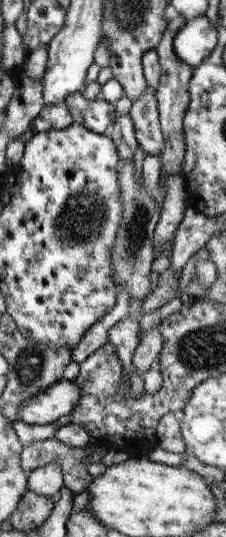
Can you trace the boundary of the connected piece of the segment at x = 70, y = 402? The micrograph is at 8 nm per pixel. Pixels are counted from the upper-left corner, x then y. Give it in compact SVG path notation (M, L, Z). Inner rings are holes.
M61 379L53 385L45 388L45 390L34 394L31 398L22 400L18 406L19 421L29 424L45 425L53 423L59 416L70 414L74 406L78 403L80 390L69 380Z

